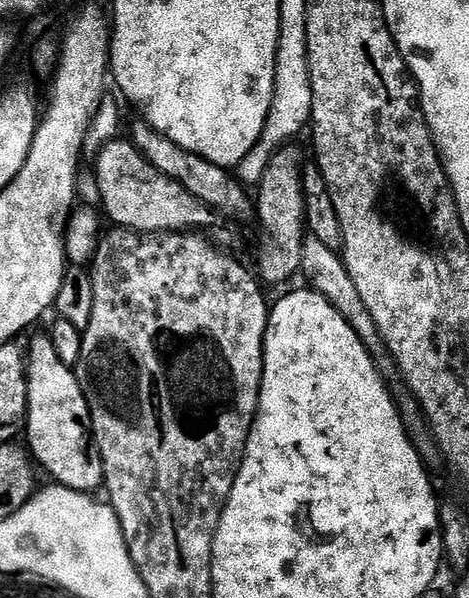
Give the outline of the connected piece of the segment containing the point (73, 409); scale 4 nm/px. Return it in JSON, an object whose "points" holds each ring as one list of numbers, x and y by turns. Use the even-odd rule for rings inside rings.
{"points":[[50,337,35,338,31,342,31,350,26,351,27,363,27,442,29,453,36,463,43,465,45,473,60,486,80,492,95,492,104,485,103,461,99,449,93,445,91,433,91,409,85,400,85,392,81,388,76,371,62,362,61,356,54,350]]}

